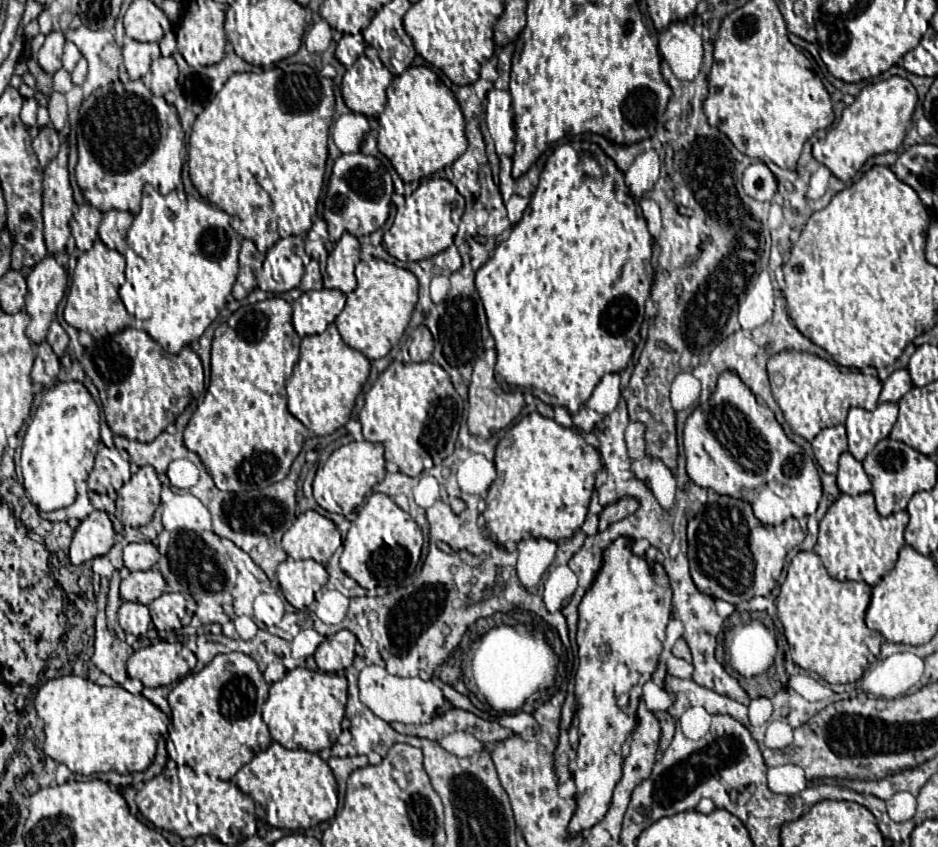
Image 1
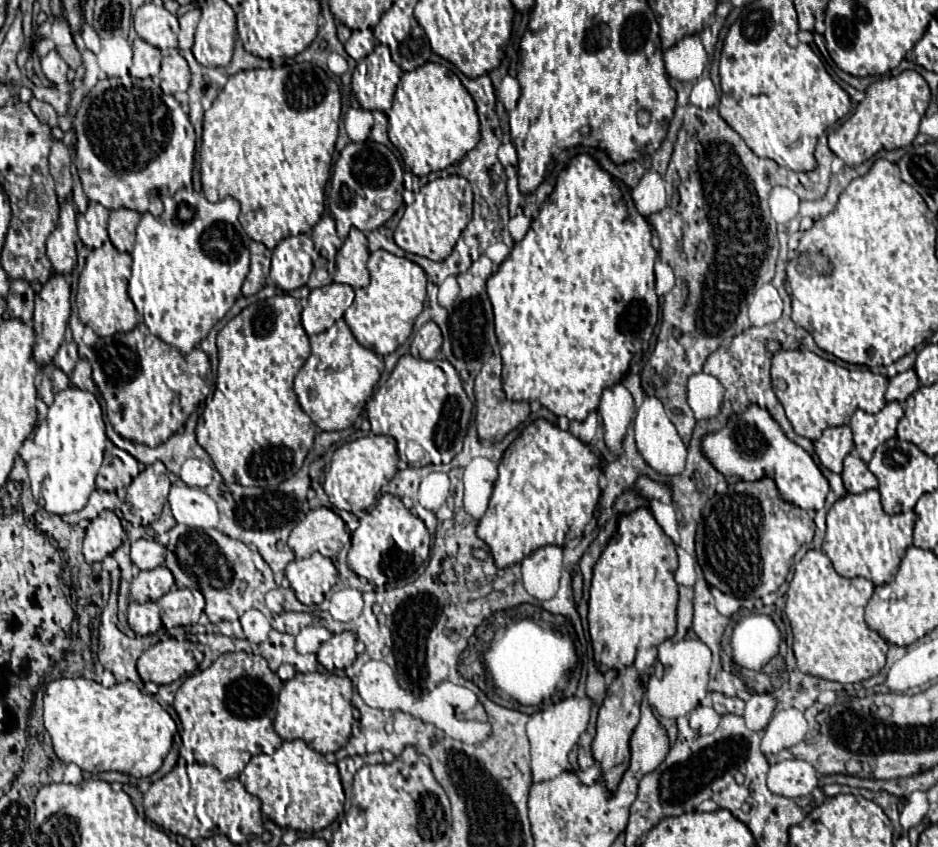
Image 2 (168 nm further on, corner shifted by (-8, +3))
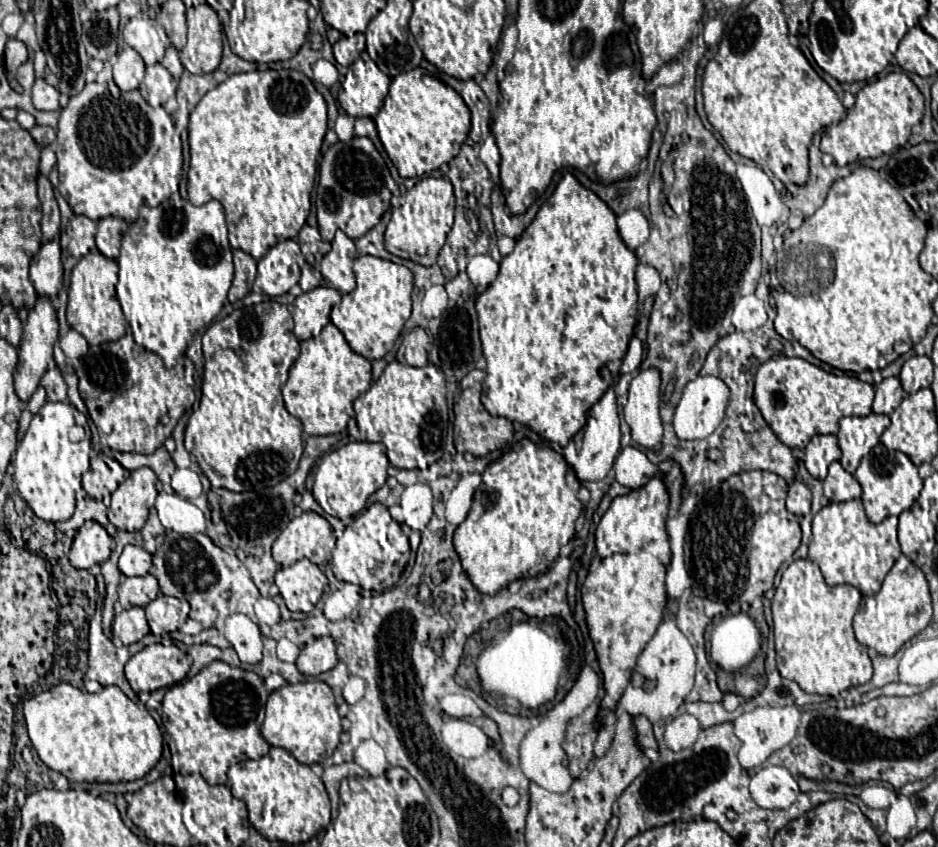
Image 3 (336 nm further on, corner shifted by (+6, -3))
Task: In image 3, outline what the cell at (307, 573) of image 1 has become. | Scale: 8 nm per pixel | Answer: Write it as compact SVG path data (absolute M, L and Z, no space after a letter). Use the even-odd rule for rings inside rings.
M302 558L296 564L276 572L276 586L292 612L310 612L322 596L326 584L328 578L324 572L308 558Z

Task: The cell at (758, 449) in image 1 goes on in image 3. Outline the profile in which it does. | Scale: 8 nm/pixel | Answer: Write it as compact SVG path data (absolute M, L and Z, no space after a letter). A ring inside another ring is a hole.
M794 478L788 484L788 498L786 498L788 512L792 512L796 516L810 514L810 498L812 498L812 492L810 492L810 488L802 480Z

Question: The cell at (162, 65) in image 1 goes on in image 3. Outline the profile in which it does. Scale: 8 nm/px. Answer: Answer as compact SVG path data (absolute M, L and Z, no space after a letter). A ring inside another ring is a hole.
M160 63L146 67L145 78L139 86L142 97L153 107L164 106L176 94L178 82Z

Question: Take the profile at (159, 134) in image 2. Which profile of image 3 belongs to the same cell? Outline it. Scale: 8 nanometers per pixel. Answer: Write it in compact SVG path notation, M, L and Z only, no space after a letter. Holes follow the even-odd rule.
M92 82L76 96L70 96L70 102L58 120L56 158L60 194L76 214L84 214L92 220L116 216L134 222L140 206L158 206L168 200L172 194L170 183L180 182L182 176L182 142L176 134L172 116L164 108L152 108L138 90L122 92L116 84Z

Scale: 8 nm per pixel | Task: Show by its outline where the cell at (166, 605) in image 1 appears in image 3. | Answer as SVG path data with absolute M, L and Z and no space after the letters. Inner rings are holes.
M159 593L157 598L146 606L145 612L151 633L162 635L176 631L186 623L190 605L186 599Z

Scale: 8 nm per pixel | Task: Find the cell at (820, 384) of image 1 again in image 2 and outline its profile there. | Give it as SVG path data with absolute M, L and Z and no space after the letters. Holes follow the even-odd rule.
M780 350L772 356L772 390L786 410L786 416L796 434L810 438L812 442L822 436L830 426L844 426L856 410L870 414L880 412L886 406L884 394L888 378L870 372L868 368L848 370L826 358L820 358L808 350Z

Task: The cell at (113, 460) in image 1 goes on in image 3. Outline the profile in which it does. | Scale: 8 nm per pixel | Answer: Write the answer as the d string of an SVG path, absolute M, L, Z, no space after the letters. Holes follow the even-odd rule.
M100 456L91 458L90 469L82 476L82 487L88 496L95 500L102 500L107 507L110 506L112 492L118 488L118 482L120 485L126 477L126 470L122 465L114 459L111 461L113 461L113 468L109 468Z

